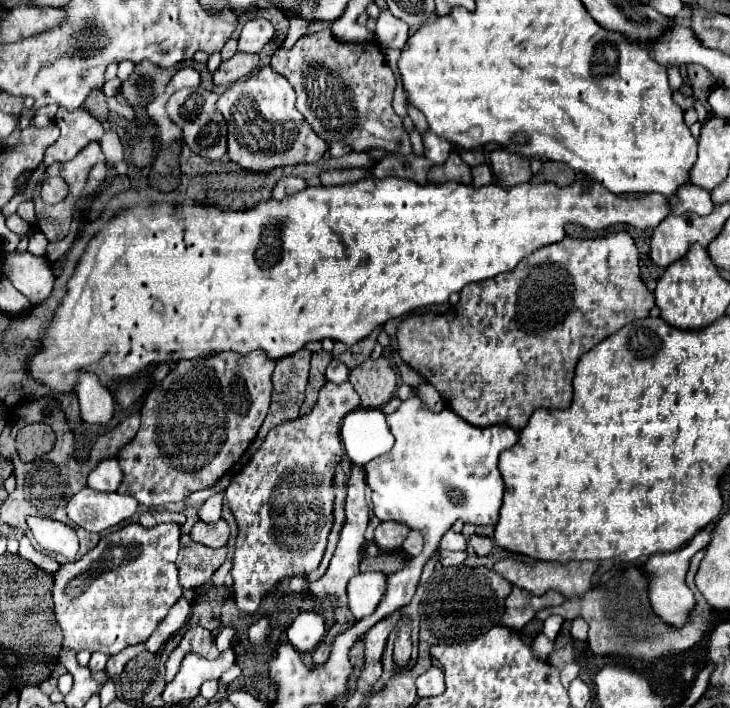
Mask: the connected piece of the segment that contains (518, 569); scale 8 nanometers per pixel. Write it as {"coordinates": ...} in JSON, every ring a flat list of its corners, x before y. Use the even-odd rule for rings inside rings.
{"coordinates":[[505,558,499,560,495,564,495,572,505,576,505,580,509,580,511,584,525,588,529,592,545,592,545,590,557,590,561,592,565,598,581,598,589,588,591,588,591,576,595,574,597,564,593,562,537,562,537,564,525,564,521,560,515,558]]}

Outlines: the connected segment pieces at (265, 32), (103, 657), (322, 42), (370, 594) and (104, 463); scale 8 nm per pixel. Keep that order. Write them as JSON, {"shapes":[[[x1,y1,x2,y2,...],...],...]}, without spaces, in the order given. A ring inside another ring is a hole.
{"shapes":[[[265,18,249,20,239,36,239,52,261,52,261,48,271,42,275,36,275,28]],[[101,652,93,654,93,656,91,656,91,660,89,660,89,670,91,670,93,674,97,674,97,672,103,672,103,670,105,670,105,664,107,664,107,660,109,660,109,656,107,656,107,654,101,654]],[[321,30,301,36,289,50,279,46,271,56,271,66,295,88,297,110,319,138,335,138,335,142,345,142,357,152,383,148,403,156,411,154,409,134,391,106,395,76,375,42,349,44,337,40,331,30],[375,124,381,130,379,136,373,130]],[[363,572,349,580,349,608,357,620,375,612,381,596,387,590,387,576,383,572]],[[105,458,101,460,87,478,87,486,95,490,117,490,121,482,121,470,115,458]]]}

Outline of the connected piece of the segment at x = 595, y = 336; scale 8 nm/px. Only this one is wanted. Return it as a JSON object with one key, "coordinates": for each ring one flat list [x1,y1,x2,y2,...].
{"coordinates":[[617,232,617,234,609,234,603,238,591,238,591,240,563,238,561,242,539,248,537,252,533,252,531,256,521,260,521,264,517,264,517,268,513,272,505,272,505,274,499,274,495,278,465,286,461,290,459,304,451,312,439,314,439,316,435,316,435,314,409,316,397,328,397,342,399,342,401,358,413,370,417,370,429,384,433,384,437,388,437,392,441,394,447,408,453,410,459,418,467,420,473,426,507,424,515,432,521,432,525,428,525,424,529,422,531,412,535,412,537,408,561,408,561,410,569,408,571,398,573,398,573,376,575,376,575,366,577,366,579,358,585,352,589,352,595,344,599,344,601,340,605,340,607,336,611,336,613,332,623,328,625,324,629,324,637,318,649,316,649,310,653,306,655,306,655,296,653,296,653,292,647,290,647,286,639,278,639,254,637,254,637,248,633,244,633,238,627,232]]}

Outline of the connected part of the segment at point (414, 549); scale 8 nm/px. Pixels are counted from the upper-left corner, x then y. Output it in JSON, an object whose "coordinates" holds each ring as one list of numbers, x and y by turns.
{"coordinates":[[411,530,409,536,405,538,405,544,403,544,403,550,409,554,409,556,419,556,423,552,423,536,421,532,417,530]]}

